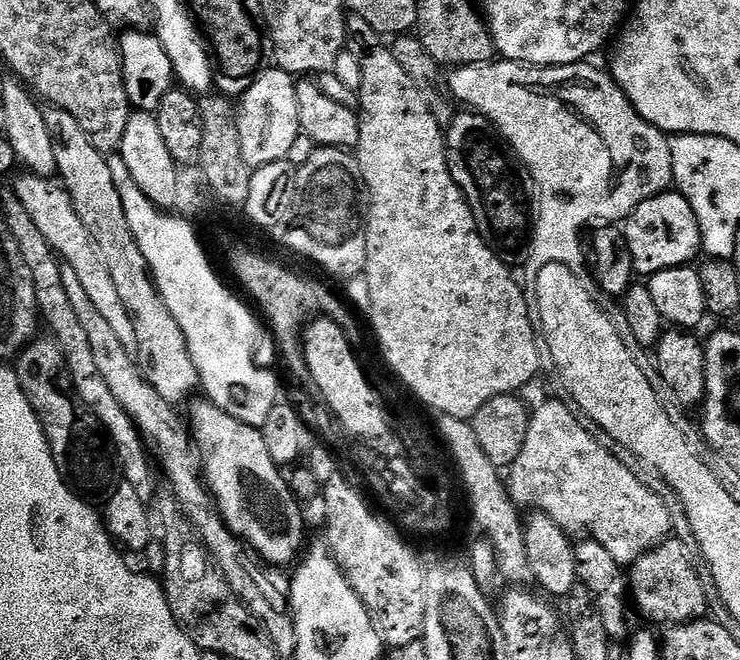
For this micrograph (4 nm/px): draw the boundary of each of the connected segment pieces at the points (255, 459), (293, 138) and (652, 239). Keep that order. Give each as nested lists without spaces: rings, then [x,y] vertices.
[[[193,399],[187,405],[189,406],[187,419],[190,421],[190,435],[195,440],[196,449],[200,451],[204,461],[204,479],[213,500],[216,501],[216,509],[220,511],[221,518],[226,522],[229,530],[239,540],[244,541],[253,553],[256,551],[266,563],[295,565],[306,548],[304,512],[300,509],[291,486],[284,481],[284,476],[280,473],[283,472],[281,465],[276,464],[274,458],[270,458],[270,450],[266,450],[263,431],[251,428],[249,424],[244,424],[238,418],[226,414],[226,410],[222,410],[211,400],[199,399]]]
[[[275,66],[261,69],[260,75],[249,83],[237,105],[236,125],[241,143],[242,158],[255,170],[287,159],[298,138],[297,81],[291,73]]]
[[[659,192],[654,198],[643,200],[628,215],[623,225],[622,239],[632,259],[633,269],[641,277],[649,278],[667,268],[682,267],[693,263],[696,252],[701,251],[700,232],[694,210],[680,192]]]

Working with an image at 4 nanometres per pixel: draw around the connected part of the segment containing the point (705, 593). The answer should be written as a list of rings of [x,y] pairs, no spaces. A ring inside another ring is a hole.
[[[669,538],[657,544],[648,552],[642,553],[630,566],[626,579],[634,608],[648,620],[656,624],[671,626],[688,624],[709,615],[709,589],[704,589],[705,577],[692,565],[692,556],[680,540]],[[636,599],[636,604],[635,604]]]

